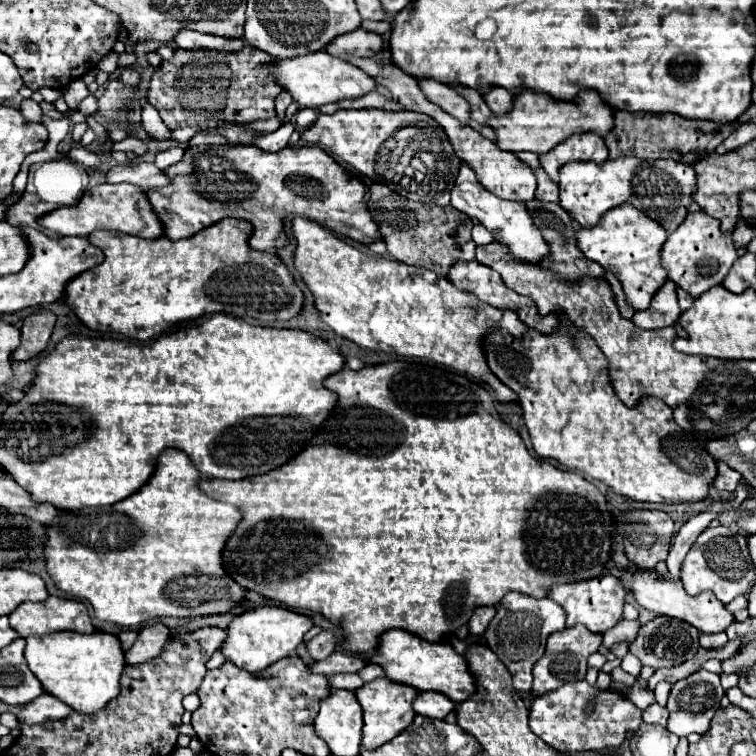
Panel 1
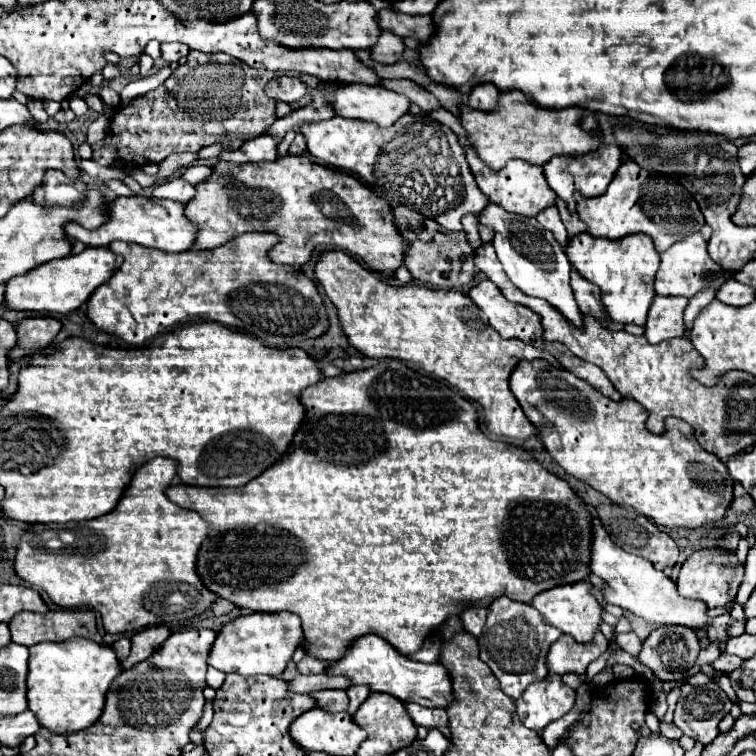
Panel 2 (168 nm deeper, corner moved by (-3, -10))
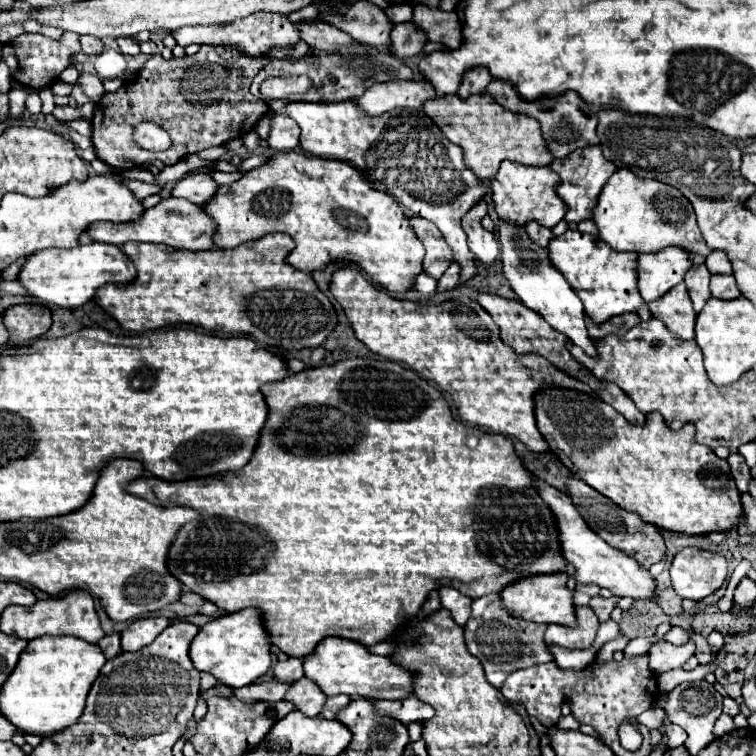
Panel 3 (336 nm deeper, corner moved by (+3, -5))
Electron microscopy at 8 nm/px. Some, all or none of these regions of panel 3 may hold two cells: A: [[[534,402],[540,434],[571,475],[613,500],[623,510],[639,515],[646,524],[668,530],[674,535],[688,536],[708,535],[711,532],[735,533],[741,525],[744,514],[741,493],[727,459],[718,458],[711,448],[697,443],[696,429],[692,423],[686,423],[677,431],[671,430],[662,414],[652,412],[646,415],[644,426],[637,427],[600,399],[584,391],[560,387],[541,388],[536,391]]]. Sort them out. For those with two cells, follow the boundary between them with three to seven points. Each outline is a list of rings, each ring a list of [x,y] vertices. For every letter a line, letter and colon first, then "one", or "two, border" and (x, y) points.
A: one

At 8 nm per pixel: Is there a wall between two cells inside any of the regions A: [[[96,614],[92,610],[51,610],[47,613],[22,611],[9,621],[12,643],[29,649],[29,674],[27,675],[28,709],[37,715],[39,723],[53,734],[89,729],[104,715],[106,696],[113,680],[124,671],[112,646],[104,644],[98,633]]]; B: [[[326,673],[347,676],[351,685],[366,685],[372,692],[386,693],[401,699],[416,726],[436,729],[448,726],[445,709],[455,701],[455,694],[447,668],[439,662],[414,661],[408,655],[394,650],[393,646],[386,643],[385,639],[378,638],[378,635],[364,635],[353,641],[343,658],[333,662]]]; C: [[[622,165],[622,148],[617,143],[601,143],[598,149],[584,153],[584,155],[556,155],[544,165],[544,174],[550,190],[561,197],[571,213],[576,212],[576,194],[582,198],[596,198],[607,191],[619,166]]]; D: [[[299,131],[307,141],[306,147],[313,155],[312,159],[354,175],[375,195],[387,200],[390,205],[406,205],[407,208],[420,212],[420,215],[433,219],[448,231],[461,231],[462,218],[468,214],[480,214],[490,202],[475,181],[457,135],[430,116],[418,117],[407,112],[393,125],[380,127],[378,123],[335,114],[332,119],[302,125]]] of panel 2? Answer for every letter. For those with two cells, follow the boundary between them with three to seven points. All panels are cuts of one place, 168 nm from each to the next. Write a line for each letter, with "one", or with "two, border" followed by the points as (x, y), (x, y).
A: two, border (103, 644), (89, 638), (73, 637), (67, 640), (35, 642), (28, 648)
B: two, border (405, 704), (407, 702), (416, 702), (423, 706), (444, 709)
C: one
D: one

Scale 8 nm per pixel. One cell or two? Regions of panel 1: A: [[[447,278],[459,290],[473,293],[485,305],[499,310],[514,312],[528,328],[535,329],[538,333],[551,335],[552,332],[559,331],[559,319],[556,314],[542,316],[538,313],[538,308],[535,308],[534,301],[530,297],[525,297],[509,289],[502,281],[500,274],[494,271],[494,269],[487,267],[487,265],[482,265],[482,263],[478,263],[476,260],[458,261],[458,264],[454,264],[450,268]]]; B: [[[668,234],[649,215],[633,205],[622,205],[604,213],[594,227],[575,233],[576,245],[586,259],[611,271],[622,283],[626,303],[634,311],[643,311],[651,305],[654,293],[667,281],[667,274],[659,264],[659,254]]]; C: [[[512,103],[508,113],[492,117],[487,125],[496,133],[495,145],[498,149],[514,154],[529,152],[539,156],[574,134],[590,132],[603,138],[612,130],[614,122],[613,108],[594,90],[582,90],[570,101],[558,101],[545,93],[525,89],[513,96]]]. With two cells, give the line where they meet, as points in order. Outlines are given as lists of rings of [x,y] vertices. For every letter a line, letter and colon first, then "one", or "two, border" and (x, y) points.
A: one
B: one
C: one

